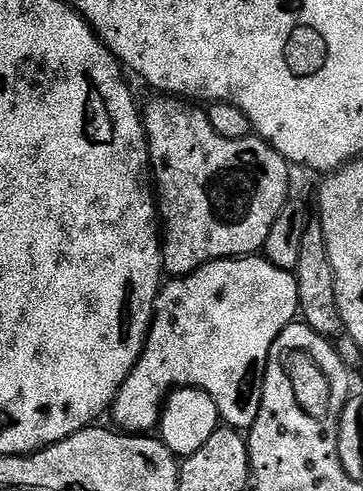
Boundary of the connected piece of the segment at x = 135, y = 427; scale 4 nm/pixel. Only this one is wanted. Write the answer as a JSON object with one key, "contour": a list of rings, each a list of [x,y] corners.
{"contour":[[[253,255],[211,261],[186,277],[169,282],[156,296],[156,311],[142,355],[112,403],[110,417],[116,420],[115,428],[129,435],[151,434],[159,426],[160,411],[173,389],[205,389],[214,399],[225,426],[237,431],[251,429],[254,419],[258,419],[260,386],[264,384],[270,347],[300,312],[295,272],[274,267],[263,255]]]}

